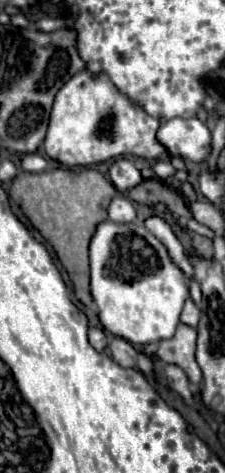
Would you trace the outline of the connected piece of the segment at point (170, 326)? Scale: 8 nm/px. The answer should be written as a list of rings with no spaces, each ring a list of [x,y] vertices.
[[[99,222],[89,242],[89,266],[91,266],[91,296],[99,308],[99,322],[113,336],[121,336],[131,344],[149,344],[171,338],[179,324],[183,302],[189,296],[185,274],[173,260],[169,260],[167,248],[143,226],[143,224],[115,224]]]

